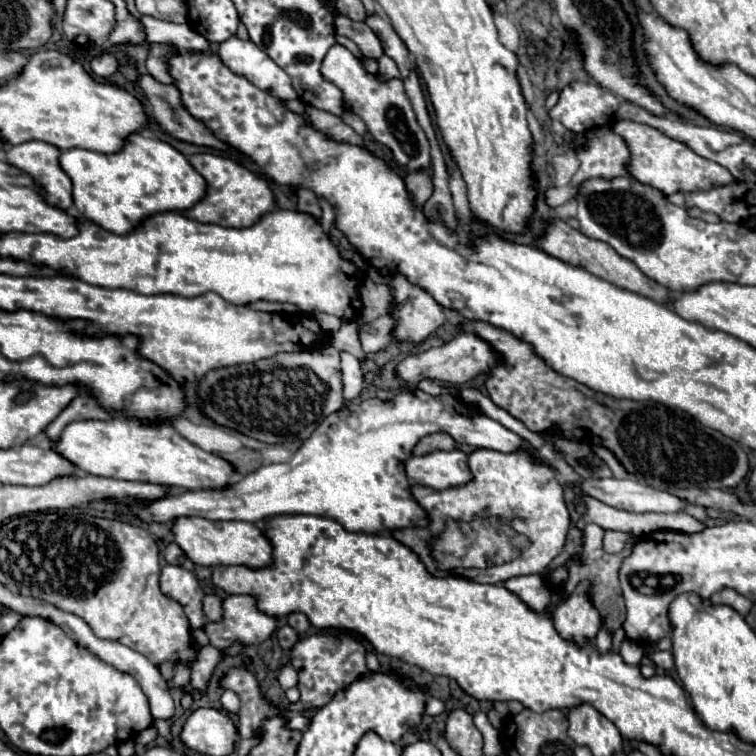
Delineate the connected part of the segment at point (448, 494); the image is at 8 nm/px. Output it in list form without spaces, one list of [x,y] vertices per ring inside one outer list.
[[[477,449],[469,455],[469,467],[473,479],[463,487],[449,487],[437,491],[431,487],[413,485],[411,495],[425,511],[429,525],[395,529],[391,531],[391,535],[403,545],[409,545],[409,539],[429,539],[431,535],[441,533],[447,517],[457,521],[473,521],[477,517],[499,517],[507,525],[513,525],[517,533],[525,535],[529,547],[525,547],[521,555],[511,563],[487,569],[463,569],[463,577],[477,583],[503,583],[511,577],[543,573],[547,565],[553,561],[553,557],[557,557],[557,553],[563,549],[567,529],[571,523],[563,501],[563,489],[557,483],[551,465],[533,461],[525,451],[505,455],[491,449]]]

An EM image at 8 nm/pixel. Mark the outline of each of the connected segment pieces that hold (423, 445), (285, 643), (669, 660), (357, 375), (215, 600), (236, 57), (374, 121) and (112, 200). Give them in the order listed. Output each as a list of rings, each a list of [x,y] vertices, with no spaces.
[[[431,433],[427,437],[423,437],[415,449],[413,449],[413,455],[425,455],[429,451],[437,451],[437,449],[453,449],[455,447],[455,441],[447,435],[447,433]]]
[[[285,625],[285,627],[281,627],[281,629],[277,631],[277,641],[279,641],[279,645],[281,645],[283,649],[291,649],[291,647],[299,641],[299,633],[297,633],[293,627]]]
[[[655,651],[655,653],[651,655],[651,661],[653,661],[657,667],[665,669],[665,671],[669,671],[669,669],[673,667],[673,657],[671,657],[669,651]]]
[[[341,353],[341,367],[343,367],[343,395],[345,399],[353,401],[361,389],[363,389],[363,373],[359,369],[359,359],[349,355],[349,353]]]
[[[205,595],[203,601],[203,611],[209,617],[209,621],[221,621],[223,617],[223,609],[221,609],[221,597],[219,595]]]
[[[231,37],[221,43],[217,53],[229,69],[233,69],[237,75],[247,77],[259,89],[271,91],[285,101],[297,99],[289,75],[279,65],[275,65],[267,53],[253,45],[253,41]]]
[[[335,43],[329,49],[329,53],[325,55],[323,65],[321,65],[321,73],[327,81],[335,83],[343,91],[343,107],[347,111],[357,113],[365,121],[369,133],[381,145],[391,149],[391,153],[399,165],[413,169],[413,171],[427,169],[431,165],[429,141],[425,137],[425,131],[417,123],[413,105],[405,93],[405,85],[401,79],[389,79],[389,81],[381,83],[375,75],[371,75],[371,73],[367,75],[361,61],[339,43]]]
[[[131,133],[121,151],[105,155],[69,149],[59,155],[61,169],[73,181],[73,203],[79,213],[105,231],[125,235],[145,217],[165,211],[187,211],[205,195],[203,177],[169,143]]]

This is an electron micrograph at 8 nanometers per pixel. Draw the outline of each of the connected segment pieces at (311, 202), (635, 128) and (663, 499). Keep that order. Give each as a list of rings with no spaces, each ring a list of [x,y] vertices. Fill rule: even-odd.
[[[297,189],[295,197],[297,197],[297,211],[307,213],[307,215],[315,217],[317,221],[321,221],[321,207],[315,201],[315,193],[313,191],[309,191],[309,189]]]
[[[617,121],[613,125],[613,133],[621,135],[629,147],[631,159],[627,165],[627,175],[639,183],[659,189],[665,195],[673,195],[677,191],[709,191],[711,187],[729,185],[735,181],[733,175],[719,163],[699,157],[687,145],[673,141],[671,137],[653,127],[633,121]]]
[[[633,477],[627,479],[581,479],[583,493],[589,497],[629,513],[673,513],[685,507],[685,501],[671,493],[657,491]]]

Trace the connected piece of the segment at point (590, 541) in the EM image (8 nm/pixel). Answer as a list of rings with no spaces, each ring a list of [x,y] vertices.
[[[585,525],[583,529],[583,537],[581,537],[581,551],[579,551],[579,559],[573,559],[567,569],[569,569],[569,577],[565,581],[565,593],[571,593],[575,589],[575,585],[581,581],[581,579],[589,579],[593,583],[591,587],[591,601],[595,603],[595,607],[599,609],[601,617],[603,617],[603,625],[611,631],[619,629],[625,621],[625,601],[623,601],[623,593],[621,593],[621,583],[619,583],[619,569],[621,569],[621,563],[630,555],[632,549],[637,542],[637,538],[632,537],[628,540],[624,546],[624,549],[615,555],[605,553],[603,551],[603,529],[599,525]]]

